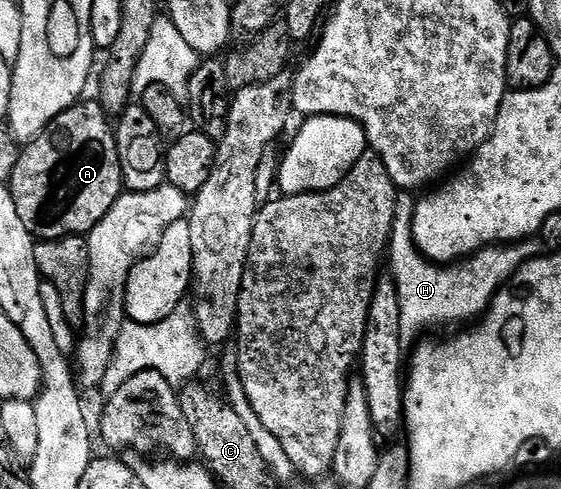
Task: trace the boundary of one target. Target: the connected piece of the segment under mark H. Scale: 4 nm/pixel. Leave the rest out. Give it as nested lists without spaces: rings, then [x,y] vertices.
[[[398,195],[393,236],[389,239],[387,249],[387,264],[388,267],[389,264],[393,267],[391,275],[399,296],[401,339],[405,342],[413,339],[416,341],[420,332],[425,332],[436,324],[465,326],[484,316],[489,311],[489,304],[497,297],[497,292],[512,281],[517,269],[543,252],[542,245],[530,238],[515,244],[483,248],[452,266],[434,264],[418,252],[417,245],[413,242],[415,200],[409,196],[412,195]]]

